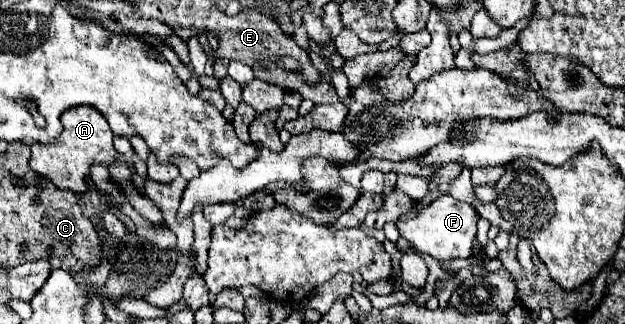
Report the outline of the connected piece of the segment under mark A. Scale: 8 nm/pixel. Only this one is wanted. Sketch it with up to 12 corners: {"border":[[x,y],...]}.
{"border":[[93,106],[63,112],[55,142],[31,144],[29,166],[59,188],[87,192],[91,162],[117,154]]}

